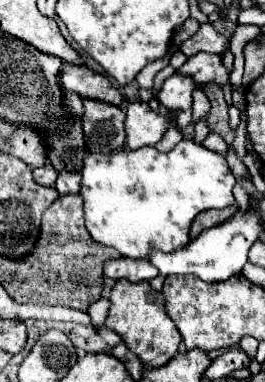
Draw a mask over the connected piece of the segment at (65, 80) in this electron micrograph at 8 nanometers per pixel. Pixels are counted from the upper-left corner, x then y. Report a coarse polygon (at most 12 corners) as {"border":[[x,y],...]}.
{"border":[[63,64],[59,82],[79,96],[123,104],[105,76]]}

